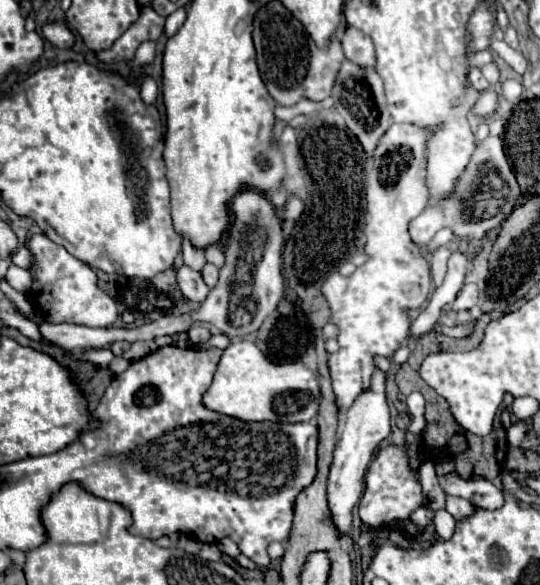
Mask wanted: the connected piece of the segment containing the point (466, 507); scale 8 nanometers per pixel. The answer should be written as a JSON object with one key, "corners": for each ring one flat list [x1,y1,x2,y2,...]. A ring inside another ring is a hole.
{"corners":[[447,494,447,496,445,496,445,510,447,510,449,514,453,514,453,516,455,516,455,520,461,520,461,518,465,518,465,516,473,514,475,506,473,506,471,502,463,500,463,498,449,496,449,494]]}

